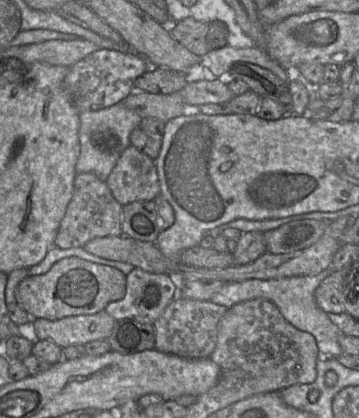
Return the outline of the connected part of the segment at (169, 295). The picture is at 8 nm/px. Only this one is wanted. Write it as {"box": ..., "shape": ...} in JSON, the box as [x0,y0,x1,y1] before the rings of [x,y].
{"box":[105,267,178,324],"shape":[[[137,267],[126,275],[126,284],[124,298],[109,303],[105,308],[116,320],[128,318],[154,324],[178,296],[178,281],[171,276]]]}

